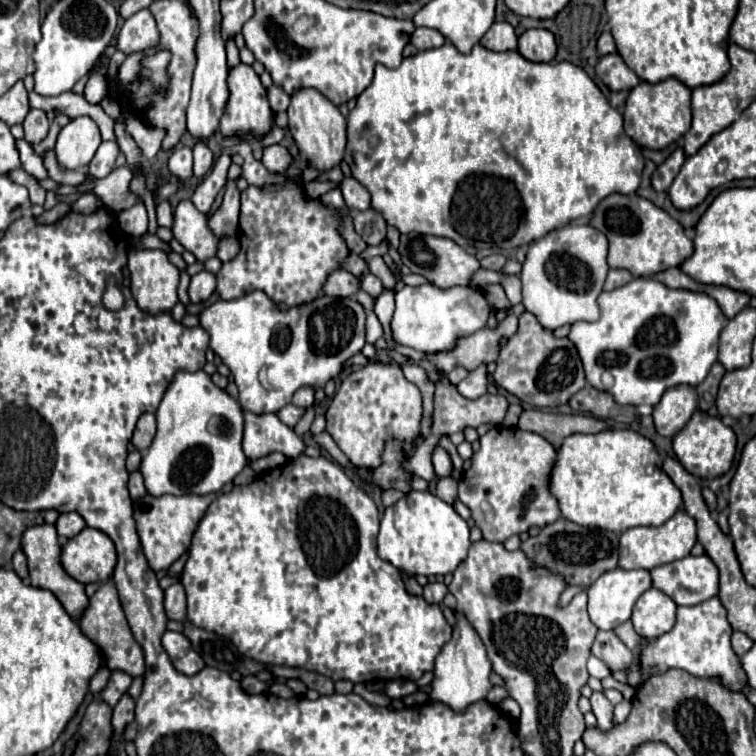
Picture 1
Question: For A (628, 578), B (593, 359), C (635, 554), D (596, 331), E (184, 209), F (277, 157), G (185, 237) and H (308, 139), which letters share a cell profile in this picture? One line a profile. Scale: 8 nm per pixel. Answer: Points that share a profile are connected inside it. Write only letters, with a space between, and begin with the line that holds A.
A
B D
C
E G
F
H

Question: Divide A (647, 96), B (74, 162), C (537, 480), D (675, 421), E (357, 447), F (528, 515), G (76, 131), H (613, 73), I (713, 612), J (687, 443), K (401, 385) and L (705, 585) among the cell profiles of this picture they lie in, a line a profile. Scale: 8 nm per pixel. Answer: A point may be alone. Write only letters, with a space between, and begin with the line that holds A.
A
B G
C F
D
E K
H
I
J
L

